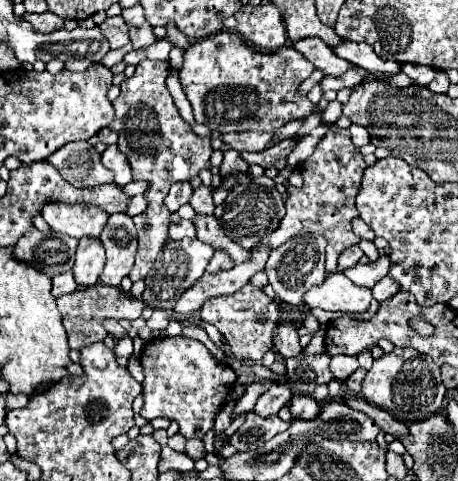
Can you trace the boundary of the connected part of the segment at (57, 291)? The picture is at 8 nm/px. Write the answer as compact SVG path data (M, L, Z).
M64 272L52 278L52 294L58 298L62 294L70 294L72 290L76 290L78 284L74 282L74 274L72 272Z

